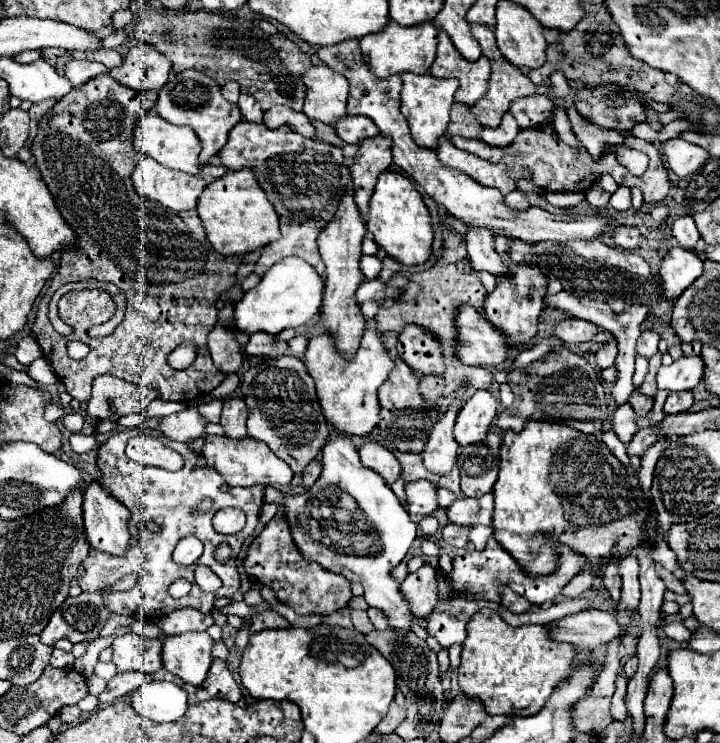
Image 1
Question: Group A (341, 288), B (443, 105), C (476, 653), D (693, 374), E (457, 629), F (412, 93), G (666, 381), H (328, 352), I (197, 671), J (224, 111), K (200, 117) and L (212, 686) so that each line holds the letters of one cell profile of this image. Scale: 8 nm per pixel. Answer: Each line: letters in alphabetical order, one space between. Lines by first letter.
A
B F
C
D G
E
H
I
J K
L

